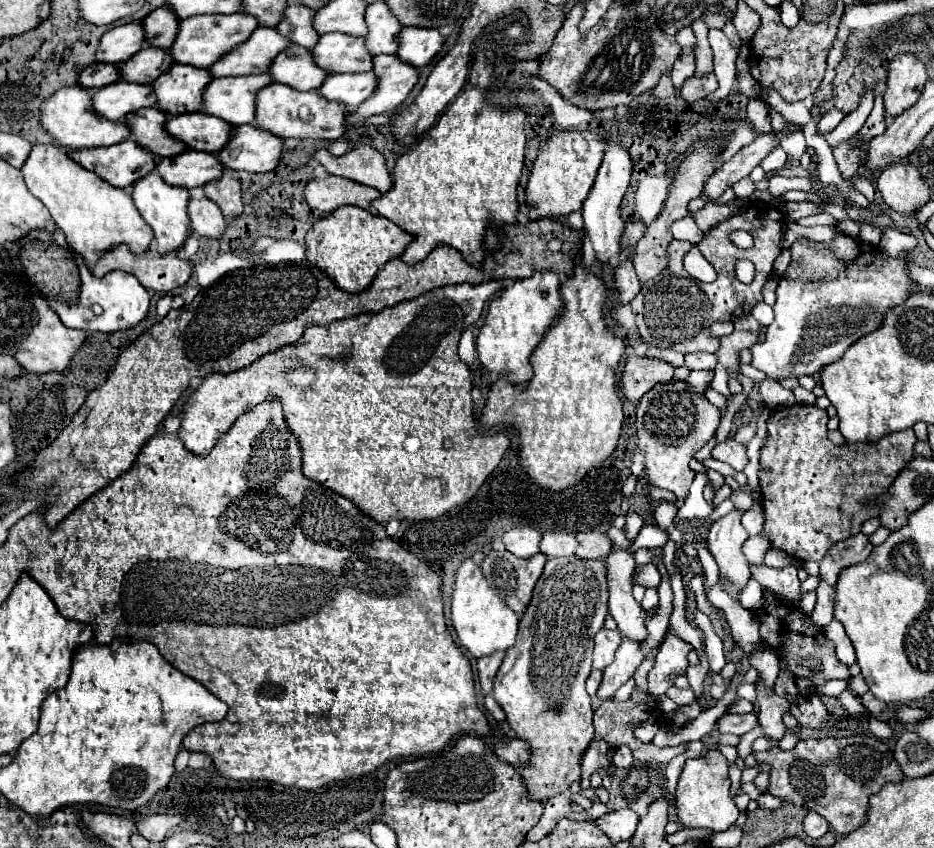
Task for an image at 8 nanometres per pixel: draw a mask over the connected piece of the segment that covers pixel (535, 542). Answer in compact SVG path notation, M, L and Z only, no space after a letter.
M530 526L512 528L502 536L506 550L524 560L540 554L540 540L542 540L542 534Z

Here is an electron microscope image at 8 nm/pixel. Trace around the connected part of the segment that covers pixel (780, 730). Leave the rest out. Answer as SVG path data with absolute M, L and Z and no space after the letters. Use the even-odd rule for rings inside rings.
M762 684L758 686L758 700L760 700L758 722L760 722L762 730L768 734L768 738L778 742L782 738L782 734L786 732L782 716L790 710L790 702L780 696L768 696L766 686L762 686Z

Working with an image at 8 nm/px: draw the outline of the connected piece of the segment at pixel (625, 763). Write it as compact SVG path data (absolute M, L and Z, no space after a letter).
M620 746L620 748L616 750L616 754L612 756L612 762L614 762L616 768L630 768L632 762L634 762L630 748L628 748L628 746Z

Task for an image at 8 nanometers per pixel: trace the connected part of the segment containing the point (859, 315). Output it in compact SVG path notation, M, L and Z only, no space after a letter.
M838 232L830 242L812 242L806 238L796 240L790 246L792 262L798 266L788 266L784 272L774 304L774 322L766 328L766 342L758 342L752 346L752 366L762 370L768 378L784 380L784 378L800 378L814 376L824 366L842 358L842 354L862 336L878 330L892 306L902 304L908 296L912 296L914 282L908 276L908 262L902 256L884 258L876 246L866 242L860 244L858 238L846 236Z

